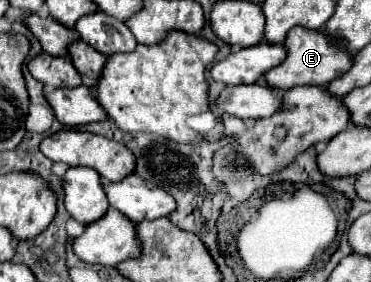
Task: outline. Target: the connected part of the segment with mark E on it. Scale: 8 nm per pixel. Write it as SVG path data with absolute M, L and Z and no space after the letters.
M293 27L287 33L285 39L285 49L287 49L287 57L281 65L277 65L275 69L267 71L263 75L263 81L267 85L271 85L273 89L281 89L287 91L291 87L297 85L327 85L333 79L337 79L339 75L347 73L351 69L351 53L345 53L337 47L335 41L331 41L325 33L321 31L311 31L311 29L303 29L303 27Z

